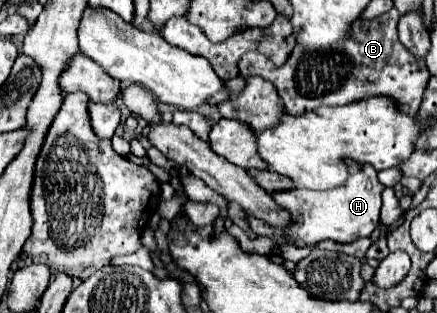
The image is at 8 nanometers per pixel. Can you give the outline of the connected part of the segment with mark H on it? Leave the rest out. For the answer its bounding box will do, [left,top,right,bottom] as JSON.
[272,162,384,246]

